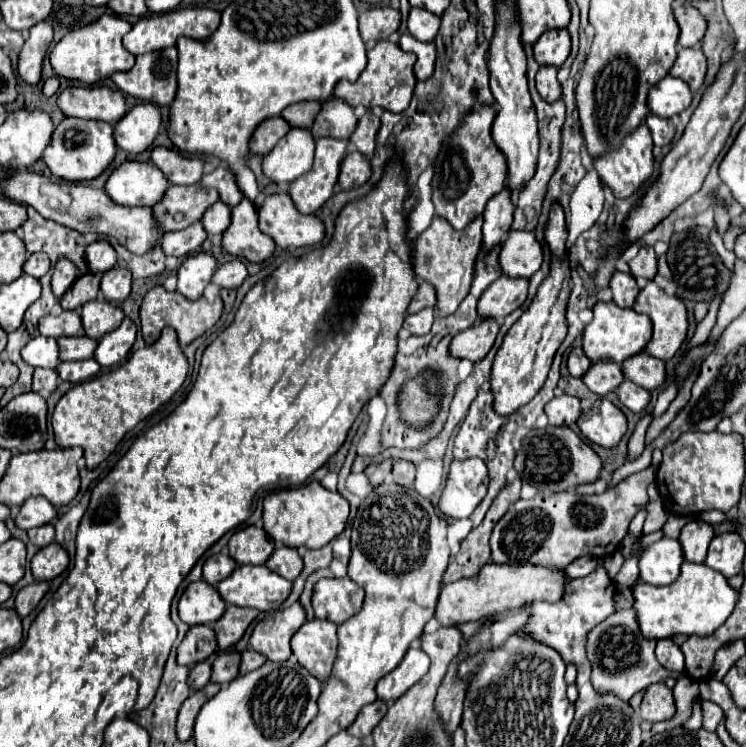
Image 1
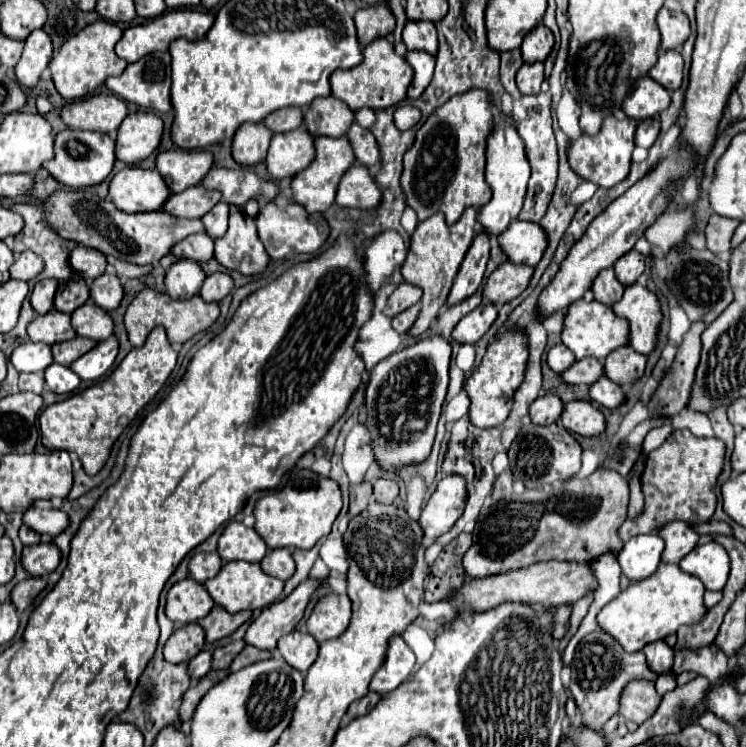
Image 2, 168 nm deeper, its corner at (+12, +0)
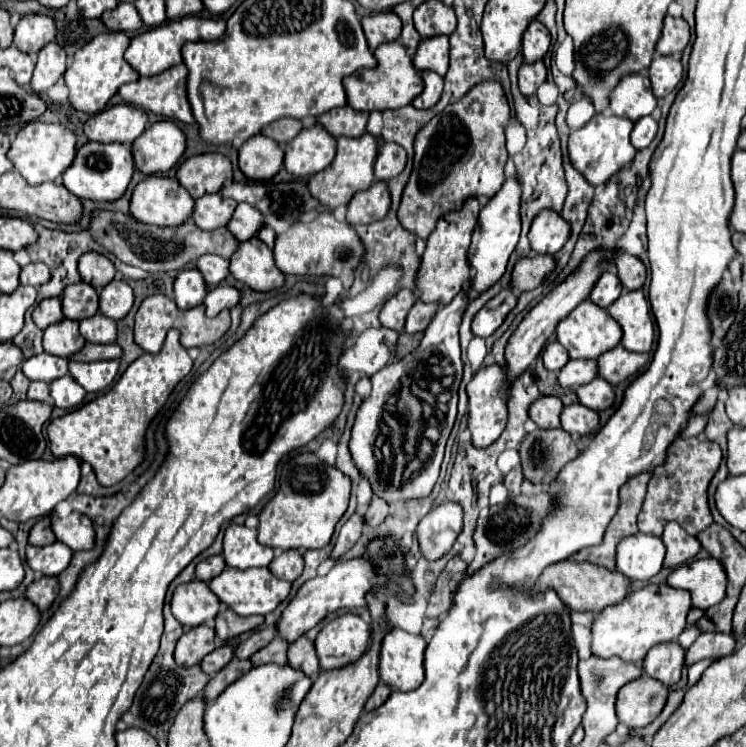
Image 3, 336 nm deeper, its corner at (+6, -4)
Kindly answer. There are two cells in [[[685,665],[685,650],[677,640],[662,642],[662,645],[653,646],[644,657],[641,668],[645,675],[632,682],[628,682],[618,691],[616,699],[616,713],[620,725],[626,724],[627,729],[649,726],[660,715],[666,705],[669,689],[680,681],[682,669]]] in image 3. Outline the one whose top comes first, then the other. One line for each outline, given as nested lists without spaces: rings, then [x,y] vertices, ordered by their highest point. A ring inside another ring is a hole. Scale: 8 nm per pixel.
[[[673,640],[653,646],[644,657],[641,668],[644,669],[645,675],[659,680],[670,689],[680,681],[684,665],[685,650],[677,640]]]
[[[644,675],[632,682],[628,682],[618,691],[616,699],[616,713],[620,725],[626,724],[627,729],[649,726],[660,715],[669,696],[669,689],[650,676]]]

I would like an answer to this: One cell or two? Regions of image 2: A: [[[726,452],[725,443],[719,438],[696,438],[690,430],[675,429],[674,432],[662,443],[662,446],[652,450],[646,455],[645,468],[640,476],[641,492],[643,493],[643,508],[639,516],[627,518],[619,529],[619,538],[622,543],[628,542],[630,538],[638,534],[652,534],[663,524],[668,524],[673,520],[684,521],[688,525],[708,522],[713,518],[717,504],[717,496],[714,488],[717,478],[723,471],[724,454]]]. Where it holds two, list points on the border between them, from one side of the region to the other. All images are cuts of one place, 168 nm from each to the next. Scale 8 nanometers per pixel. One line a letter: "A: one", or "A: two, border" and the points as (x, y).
A: one

